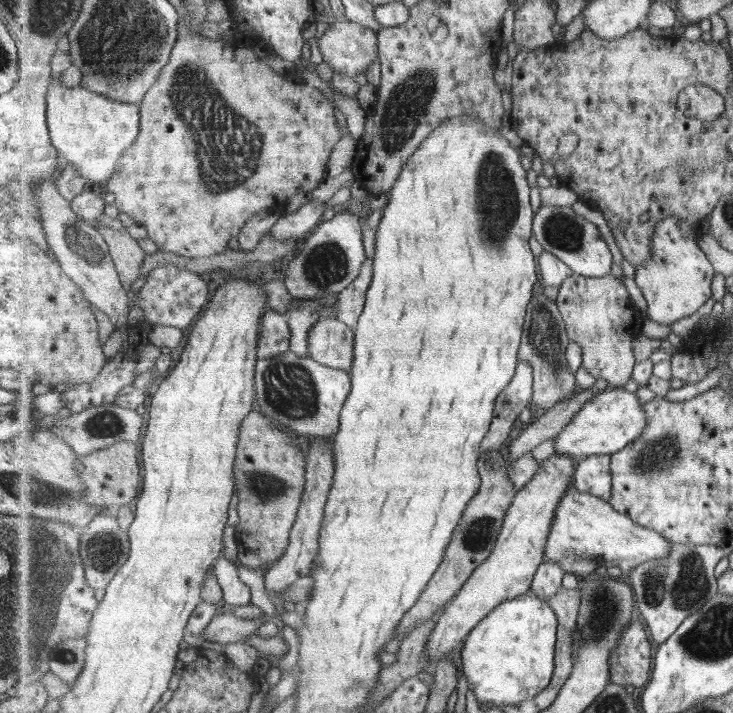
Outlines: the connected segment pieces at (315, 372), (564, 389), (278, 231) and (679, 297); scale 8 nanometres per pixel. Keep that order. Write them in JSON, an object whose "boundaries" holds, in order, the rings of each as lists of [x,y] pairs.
{"boundaries":[[[[293,352],[274,358],[258,359],[255,368],[257,401],[261,411],[282,427],[309,438],[328,436],[339,431],[341,413],[353,389],[350,371],[327,366],[308,355]]],[[[543,291],[531,300],[527,311],[526,324],[523,331],[520,360],[531,362],[535,368],[535,392],[532,404],[549,411],[560,401],[573,396],[579,389],[575,382],[575,373],[567,364],[566,350],[570,345],[570,335],[555,299],[549,298]]],[[[313,198],[295,212],[281,215],[277,224],[274,224],[268,232],[281,241],[285,239],[304,240],[316,230],[320,224],[319,218],[323,218],[325,210],[327,210],[326,201]]],[[[671,216],[658,223],[653,234],[652,258],[635,270],[635,282],[647,302],[647,316],[664,325],[693,316],[709,298],[716,270],[699,248],[695,236],[685,234],[681,218]]]]}

